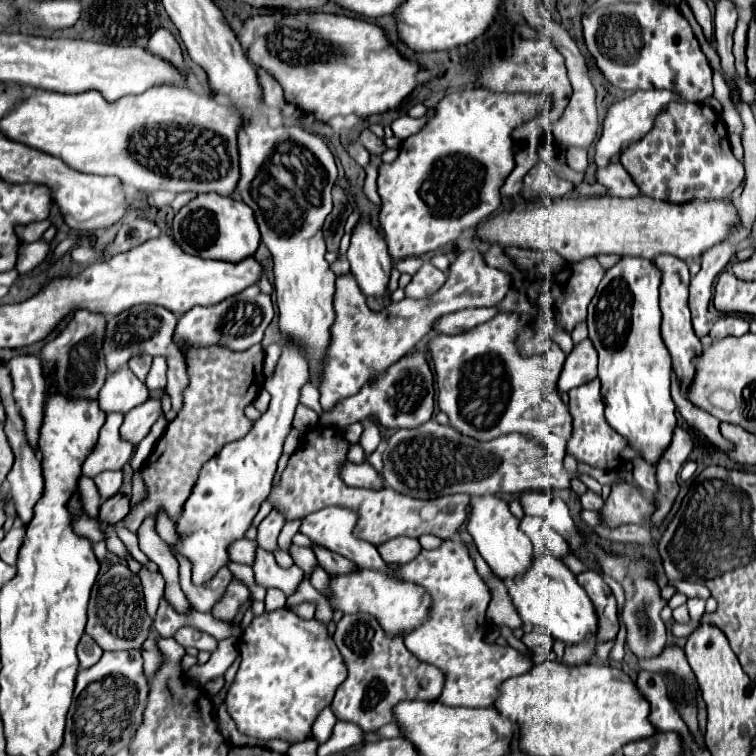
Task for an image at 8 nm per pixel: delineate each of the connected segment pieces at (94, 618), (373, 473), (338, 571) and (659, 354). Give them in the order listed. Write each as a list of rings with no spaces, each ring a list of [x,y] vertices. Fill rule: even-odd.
[[[124,561],[112,565],[104,575],[98,577],[92,587],[86,633],[102,647],[102,651],[130,651],[142,647],[150,635],[150,629],[152,619],[146,613],[140,577],[132,573]]]
[[[346,463],[340,469],[340,475],[346,481],[346,485],[352,485],[352,487],[364,487],[364,489],[384,487],[384,479],[378,475],[378,471],[370,463],[362,463],[362,465]]]
[[[312,547],[316,551],[316,557],[318,557],[318,563],[320,567],[328,573],[328,575],[346,575],[350,571],[356,571],[358,565],[354,565],[352,561],[344,559],[342,555],[338,553],[332,553],[324,547]]]
[[[650,261],[636,263],[618,263],[606,271],[598,293],[588,305],[588,337],[594,343],[600,363],[598,363],[598,379],[602,383],[602,401],[604,401],[604,417],[608,425],[626,439],[628,447],[640,451],[642,459],[650,465],[658,465],[662,453],[668,449],[674,429],[676,429],[676,405],[670,397],[672,383],[672,363],[668,349],[660,337],[660,307],[658,307],[658,291],[660,289],[660,271],[652,267]]]

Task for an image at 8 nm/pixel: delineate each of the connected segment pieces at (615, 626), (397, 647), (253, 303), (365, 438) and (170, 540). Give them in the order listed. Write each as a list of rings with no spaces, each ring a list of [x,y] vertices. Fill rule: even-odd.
[[[592,571],[578,575],[578,583],[586,589],[586,593],[592,599],[592,605],[596,609],[596,615],[598,615],[596,639],[598,641],[614,641],[618,635],[618,629],[620,629],[620,623],[618,623],[616,599],[614,599],[610,587],[602,581],[602,577],[598,577]]]
[[[356,613],[342,615],[336,623],[334,643],[344,655],[348,677],[336,689],[334,701],[330,705],[332,713],[340,721],[350,721],[360,725],[364,731],[376,731],[386,723],[392,723],[392,707],[404,699],[420,699],[420,701],[436,701],[442,691],[444,675],[440,669],[420,663],[404,645],[400,635],[388,637],[382,625],[374,615]]]
[[[250,285],[238,295],[232,295],[216,305],[192,307],[194,311],[194,345],[220,343],[234,351],[244,351],[262,341],[264,329],[274,319],[274,307],[270,295],[258,291],[258,285]]]
[[[370,417],[362,419],[360,423],[364,425],[364,431],[362,431],[362,437],[360,437],[360,445],[366,451],[366,455],[370,455],[378,447],[378,443],[380,443],[380,431],[378,431],[376,423]]]
[[[159,511],[155,521],[155,529],[168,545],[173,546],[178,542],[179,534],[175,529],[175,525],[164,511]]]

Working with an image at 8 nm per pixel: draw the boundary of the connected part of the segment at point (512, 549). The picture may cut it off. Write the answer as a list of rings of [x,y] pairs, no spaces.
[[[494,495],[472,497],[466,529],[472,535],[472,539],[478,547],[478,553],[484,557],[484,561],[490,565],[490,569],[496,573],[496,577],[504,579],[506,575],[520,575],[522,571],[526,571],[528,563],[532,563],[532,557],[534,557],[532,543],[520,531],[520,521],[510,513],[508,503],[504,499],[498,499]]]

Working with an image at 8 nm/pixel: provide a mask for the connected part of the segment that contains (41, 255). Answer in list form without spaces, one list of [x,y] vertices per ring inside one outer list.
[[[44,239],[34,241],[34,243],[22,243],[16,269],[20,273],[28,273],[28,271],[36,269],[38,265],[42,265],[46,261],[48,253],[50,253],[50,245]]]

